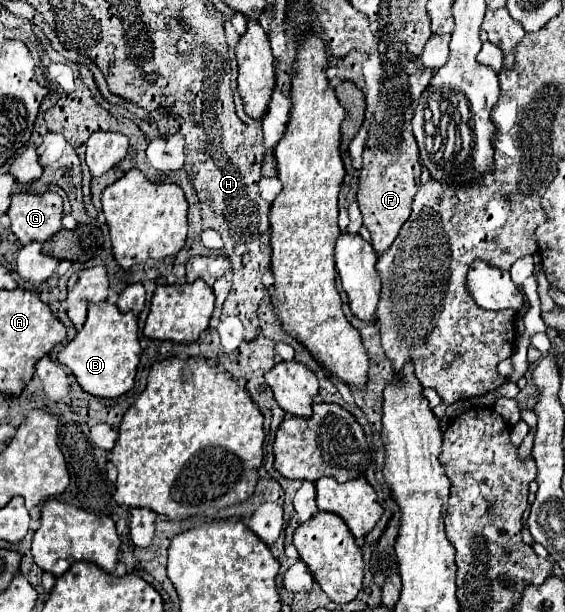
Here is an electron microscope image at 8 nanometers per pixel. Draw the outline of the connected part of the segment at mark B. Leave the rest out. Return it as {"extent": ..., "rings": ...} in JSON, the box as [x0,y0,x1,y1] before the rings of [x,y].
{"extent":[59,304,141,398],"rings":[[[91,304],[81,332],[59,352],[59,362],[77,378],[79,386],[99,398],[117,398],[135,384],[135,372],[141,358],[139,326],[135,314],[123,314],[115,304]]]}

